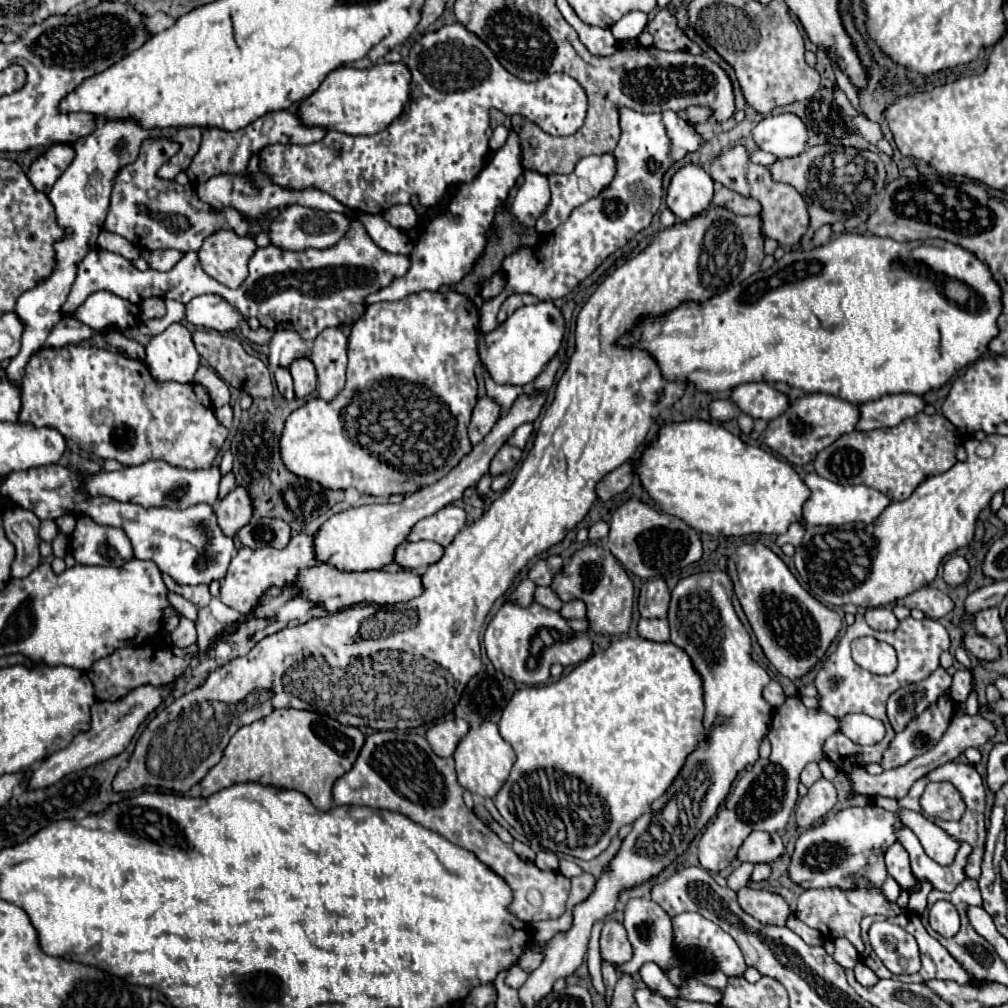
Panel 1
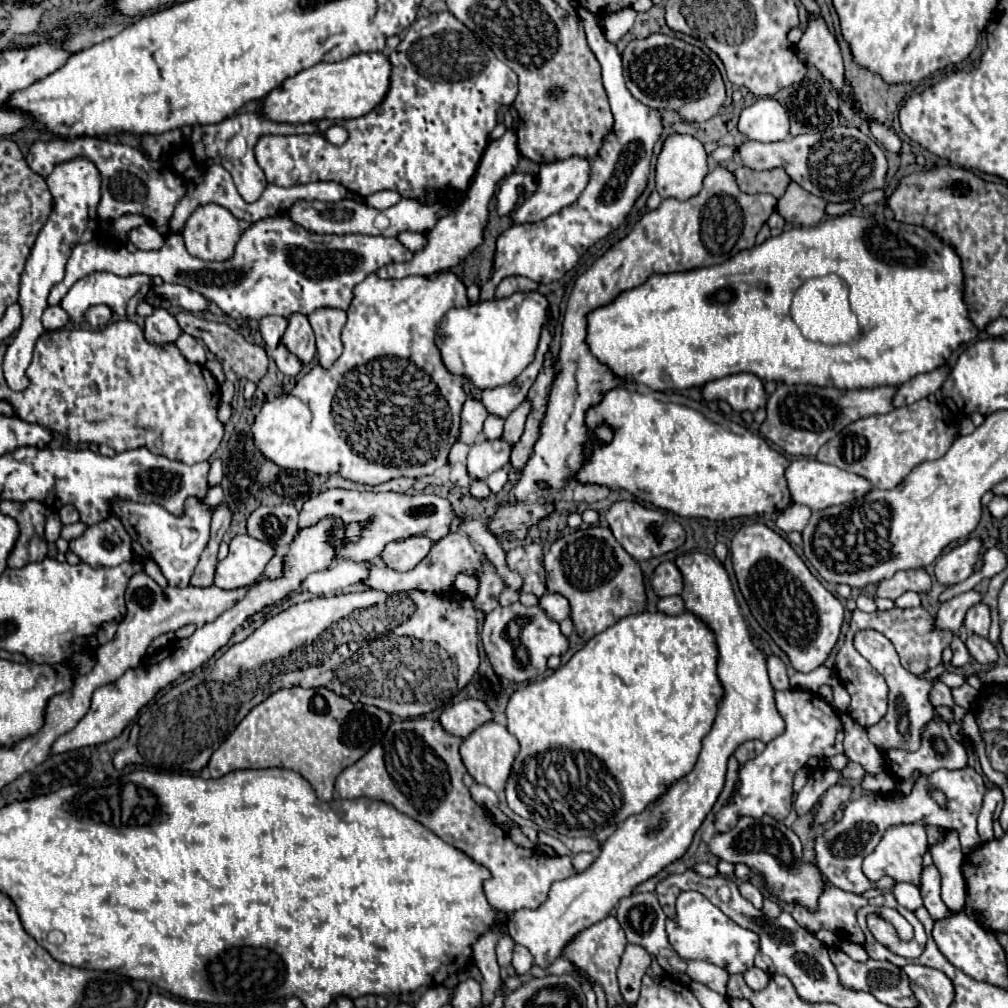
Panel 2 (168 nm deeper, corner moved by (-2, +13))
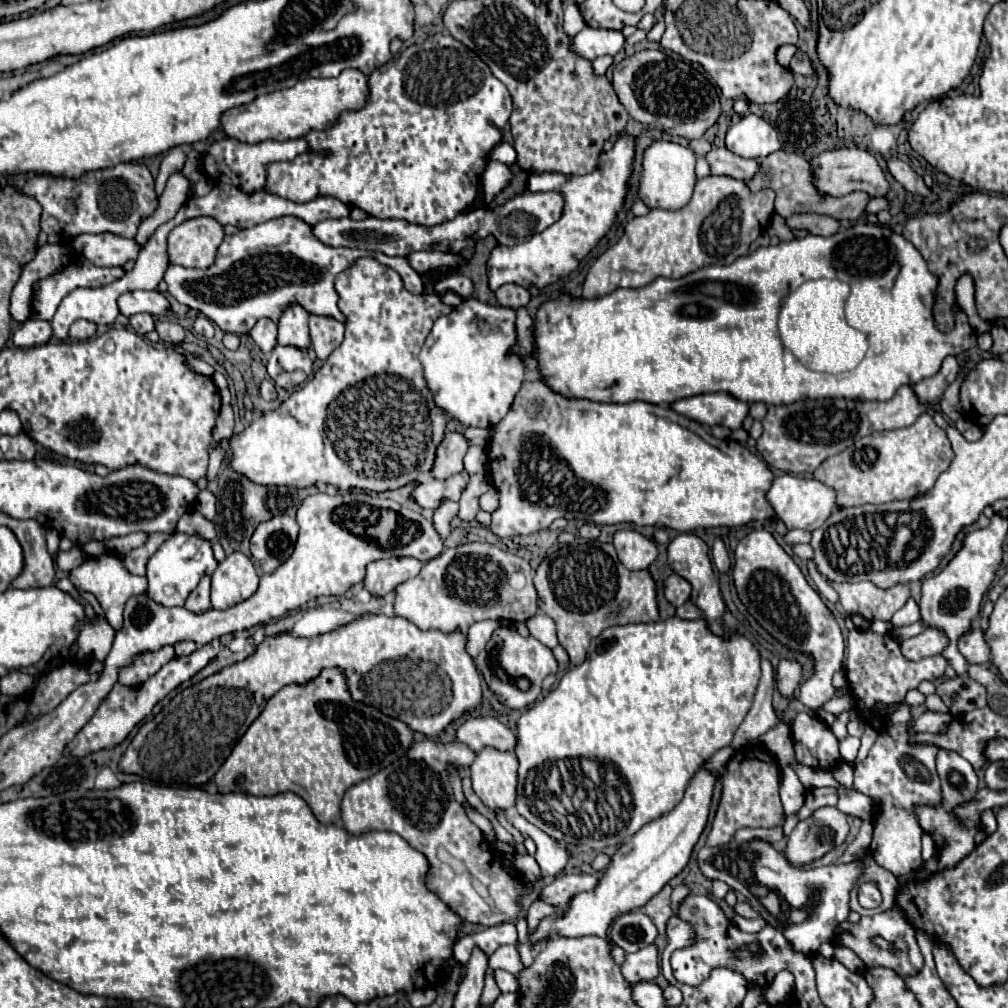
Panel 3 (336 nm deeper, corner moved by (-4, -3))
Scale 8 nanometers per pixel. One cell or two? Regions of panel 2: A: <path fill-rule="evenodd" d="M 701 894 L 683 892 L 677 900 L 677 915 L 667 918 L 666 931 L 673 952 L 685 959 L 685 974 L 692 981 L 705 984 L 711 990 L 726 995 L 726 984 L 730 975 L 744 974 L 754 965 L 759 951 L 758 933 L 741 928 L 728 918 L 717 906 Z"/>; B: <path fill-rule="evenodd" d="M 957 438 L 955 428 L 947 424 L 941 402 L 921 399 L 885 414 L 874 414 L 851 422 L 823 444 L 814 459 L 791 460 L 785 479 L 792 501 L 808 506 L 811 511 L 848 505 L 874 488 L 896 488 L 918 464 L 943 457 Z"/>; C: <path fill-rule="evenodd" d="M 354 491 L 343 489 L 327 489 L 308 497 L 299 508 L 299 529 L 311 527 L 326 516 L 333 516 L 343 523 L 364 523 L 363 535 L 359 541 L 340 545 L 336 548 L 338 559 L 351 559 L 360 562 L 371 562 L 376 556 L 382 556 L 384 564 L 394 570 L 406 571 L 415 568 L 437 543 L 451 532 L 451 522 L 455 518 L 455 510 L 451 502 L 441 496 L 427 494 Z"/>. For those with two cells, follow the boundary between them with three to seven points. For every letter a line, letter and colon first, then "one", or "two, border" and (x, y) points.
A: two, border (686, 961), (688, 959), (705, 959), (710, 963), (723, 967), (730, 974)
B: two, border (814, 458), (861, 475), (874, 487)
C: two, border (434, 542), (425, 535), (410, 535), (401, 539), (394, 539), (382, 550), (380, 555)

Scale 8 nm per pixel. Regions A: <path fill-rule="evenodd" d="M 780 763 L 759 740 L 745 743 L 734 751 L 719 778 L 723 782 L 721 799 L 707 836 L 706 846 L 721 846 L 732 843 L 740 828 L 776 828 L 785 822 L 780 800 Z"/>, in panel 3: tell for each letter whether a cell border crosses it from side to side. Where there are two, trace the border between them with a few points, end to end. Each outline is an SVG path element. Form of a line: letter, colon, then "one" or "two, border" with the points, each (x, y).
A: one

